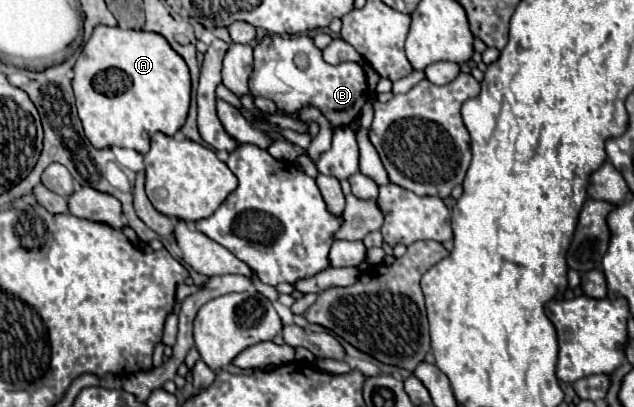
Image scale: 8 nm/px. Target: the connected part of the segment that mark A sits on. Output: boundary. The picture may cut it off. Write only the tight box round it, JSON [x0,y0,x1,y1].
[73,25,189,155]

